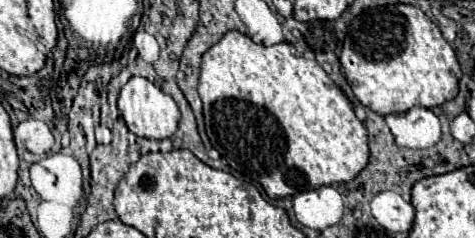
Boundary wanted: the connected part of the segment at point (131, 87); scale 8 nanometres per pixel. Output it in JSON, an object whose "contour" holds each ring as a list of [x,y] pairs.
{"contour":[[[131,77],[119,95],[119,111],[121,117],[125,119],[127,127],[131,133],[135,133],[137,137],[145,137],[145,139],[167,139],[177,131],[177,121],[179,121],[179,109],[175,105],[175,101],[165,95],[159,87],[155,87],[151,81],[143,79],[143,77]]]}

